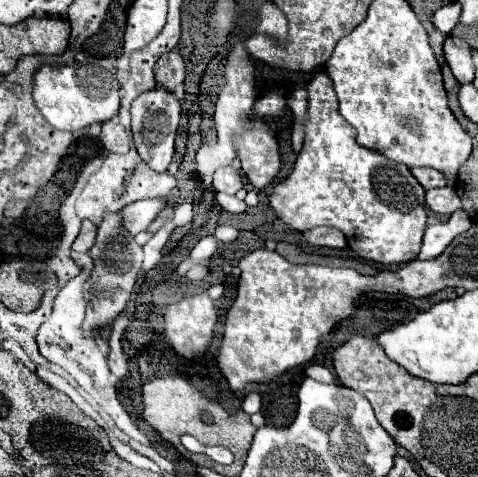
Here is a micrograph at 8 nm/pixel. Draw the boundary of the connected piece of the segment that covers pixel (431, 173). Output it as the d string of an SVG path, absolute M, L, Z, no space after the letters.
M413 168L411 174L417 178L417 182L419 182L425 190L445 186L445 176L443 176L441 172L437 172L435 168Z

